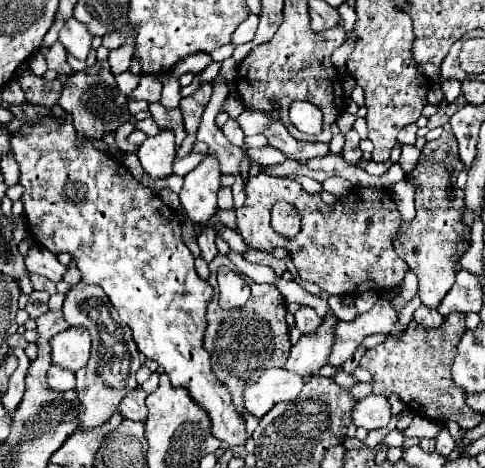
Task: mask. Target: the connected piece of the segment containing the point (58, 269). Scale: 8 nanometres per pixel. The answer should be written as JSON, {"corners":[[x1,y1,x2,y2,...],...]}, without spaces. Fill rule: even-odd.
{"corners":[[38,245,28,251,26,267,28,267,30,273,44,275,44,277,48,277,48,279,54,281,54,283,62,281,62,277,64,277,64,273,66,273,66,267,56,259,56,255,50,253,48,249,38,247]]}

